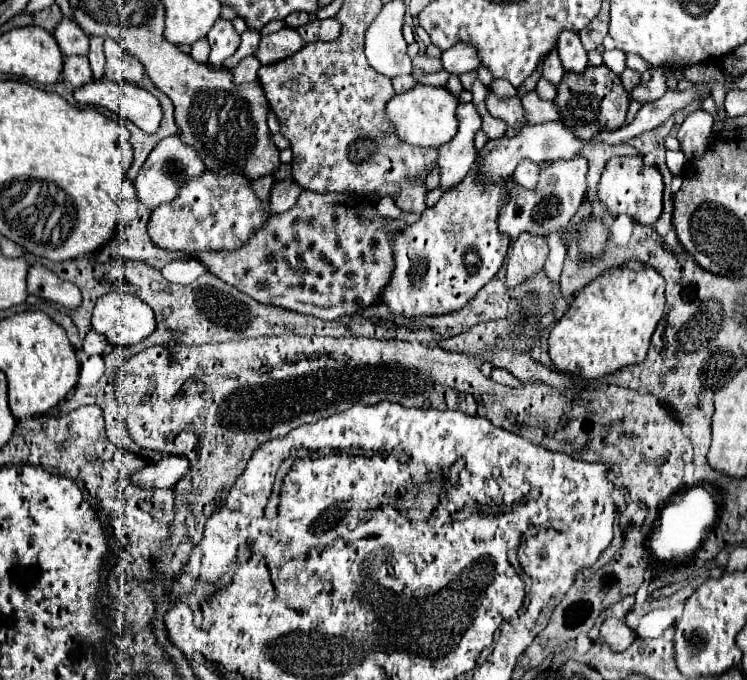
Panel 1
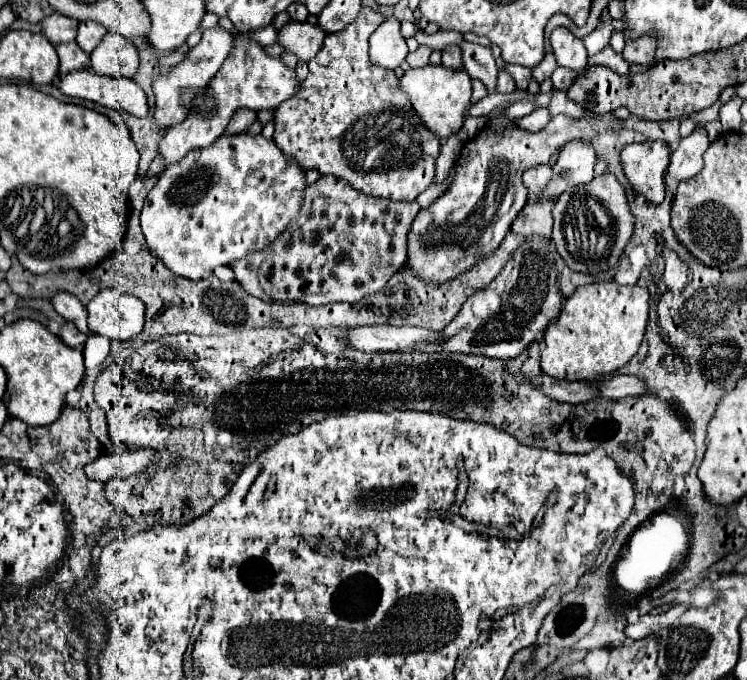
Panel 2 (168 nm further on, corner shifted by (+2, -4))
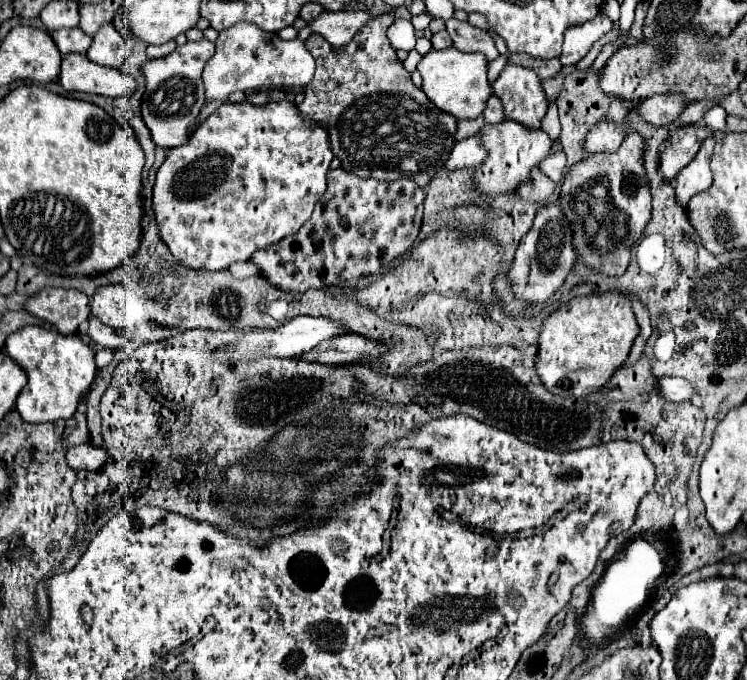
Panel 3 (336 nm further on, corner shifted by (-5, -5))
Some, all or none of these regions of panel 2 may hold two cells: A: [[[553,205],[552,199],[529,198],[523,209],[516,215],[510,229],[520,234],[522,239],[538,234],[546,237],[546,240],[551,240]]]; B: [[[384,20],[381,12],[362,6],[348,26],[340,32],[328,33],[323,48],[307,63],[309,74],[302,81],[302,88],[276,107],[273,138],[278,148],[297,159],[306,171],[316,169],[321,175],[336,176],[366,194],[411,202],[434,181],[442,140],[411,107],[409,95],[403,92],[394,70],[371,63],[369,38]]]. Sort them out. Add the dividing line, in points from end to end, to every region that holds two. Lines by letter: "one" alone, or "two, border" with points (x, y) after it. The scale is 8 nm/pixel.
A: one
B: one

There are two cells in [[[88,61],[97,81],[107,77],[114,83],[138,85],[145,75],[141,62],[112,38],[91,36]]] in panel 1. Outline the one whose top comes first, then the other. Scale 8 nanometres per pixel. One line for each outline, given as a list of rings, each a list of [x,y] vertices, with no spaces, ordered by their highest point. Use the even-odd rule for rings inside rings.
[[[91,36],[88,61],[93,71],[94,80],[105,79],[106,58],[104,55],[104,39]]]
[[[112,38],[104,39],[104,55],[106,58],[105,76],[114,83],[133,83],[138,85],[145,75],[145,70],[133,55],[125,51]]]

